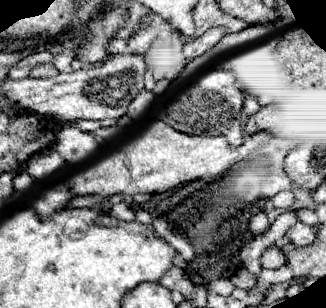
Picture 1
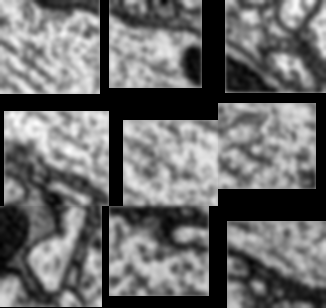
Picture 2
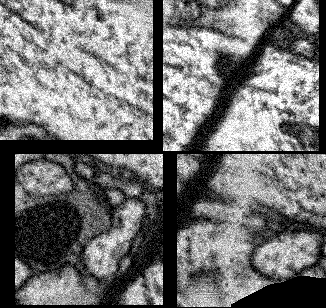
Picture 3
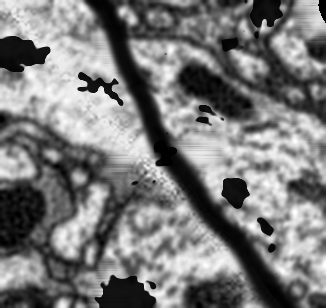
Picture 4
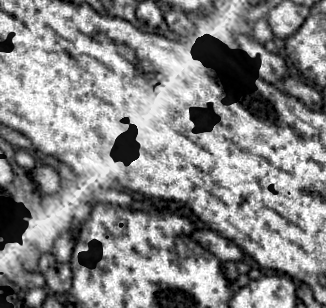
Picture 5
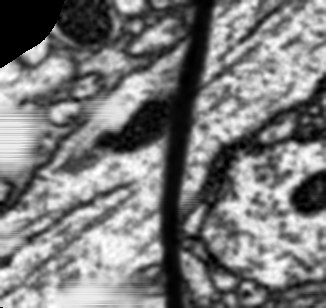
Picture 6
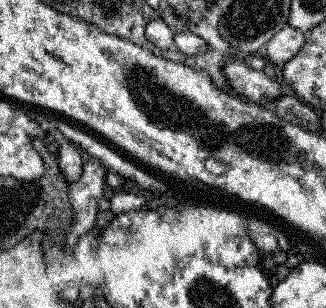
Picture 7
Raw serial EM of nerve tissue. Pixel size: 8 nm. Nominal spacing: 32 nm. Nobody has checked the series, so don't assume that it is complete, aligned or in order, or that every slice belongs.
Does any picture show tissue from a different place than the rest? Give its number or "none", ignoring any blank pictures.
1

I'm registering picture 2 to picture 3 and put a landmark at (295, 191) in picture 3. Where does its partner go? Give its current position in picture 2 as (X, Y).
(291, 254)

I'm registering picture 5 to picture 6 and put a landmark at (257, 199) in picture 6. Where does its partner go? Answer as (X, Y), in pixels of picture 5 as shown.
(151, 250)

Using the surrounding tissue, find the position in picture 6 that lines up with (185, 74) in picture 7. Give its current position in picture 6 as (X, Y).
(119, 96)

